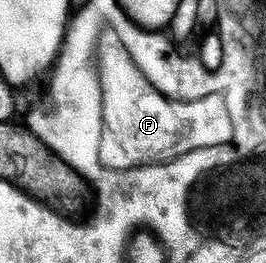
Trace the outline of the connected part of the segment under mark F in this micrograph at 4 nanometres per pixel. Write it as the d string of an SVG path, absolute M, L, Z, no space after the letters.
M114 25L105 26L97 39L96 70L103 95L103 137L100 163L124 171L165 158L180 141L184 117L174 113L172 101L145 79L124 47Z

